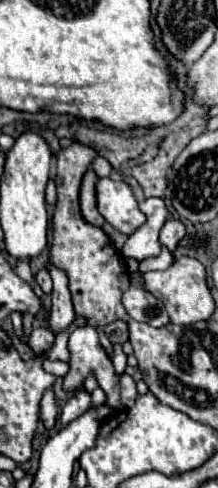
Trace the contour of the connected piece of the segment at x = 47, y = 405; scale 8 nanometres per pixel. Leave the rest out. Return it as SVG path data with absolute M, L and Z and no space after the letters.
M47 390L43 400L41 400L41 420L45 426L55 426L57 420L57 406L55 406L55 396L53 390Z

